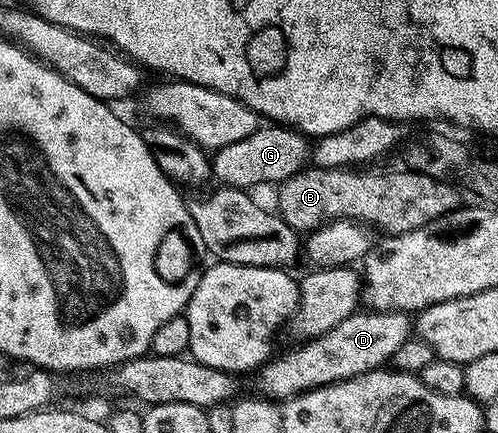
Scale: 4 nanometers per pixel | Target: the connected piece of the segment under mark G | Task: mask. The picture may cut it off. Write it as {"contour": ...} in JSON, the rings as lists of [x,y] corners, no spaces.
{"contour":[[[271,123],[249,135],[249,139],[241,139],[238,143],[229,143],[229,147],[214,150],[211,171],[220,186],[249,190],[257,183],[282,183],[301,172],[308,161],[308,138],[297,129]]]}

